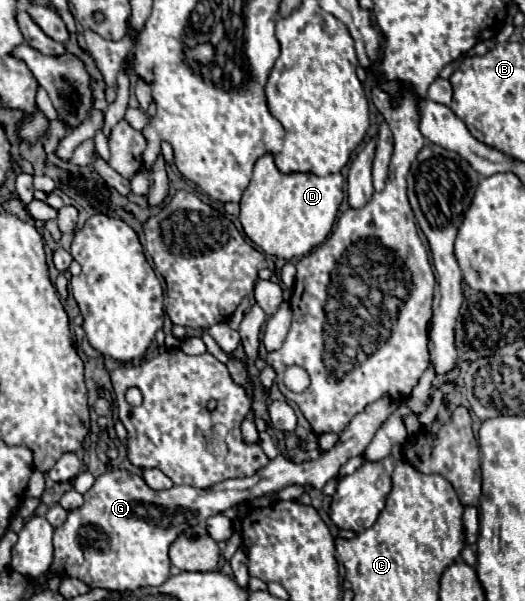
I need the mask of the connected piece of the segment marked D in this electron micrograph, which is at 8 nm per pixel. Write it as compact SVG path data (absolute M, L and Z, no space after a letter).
M263 154L255 162L253 178L241 198L239 220L245 234L267 254L277 258L301 258L319 246L331 232L339 204L343 200L343 176L341 174L283 174L275 166L273 154Z

